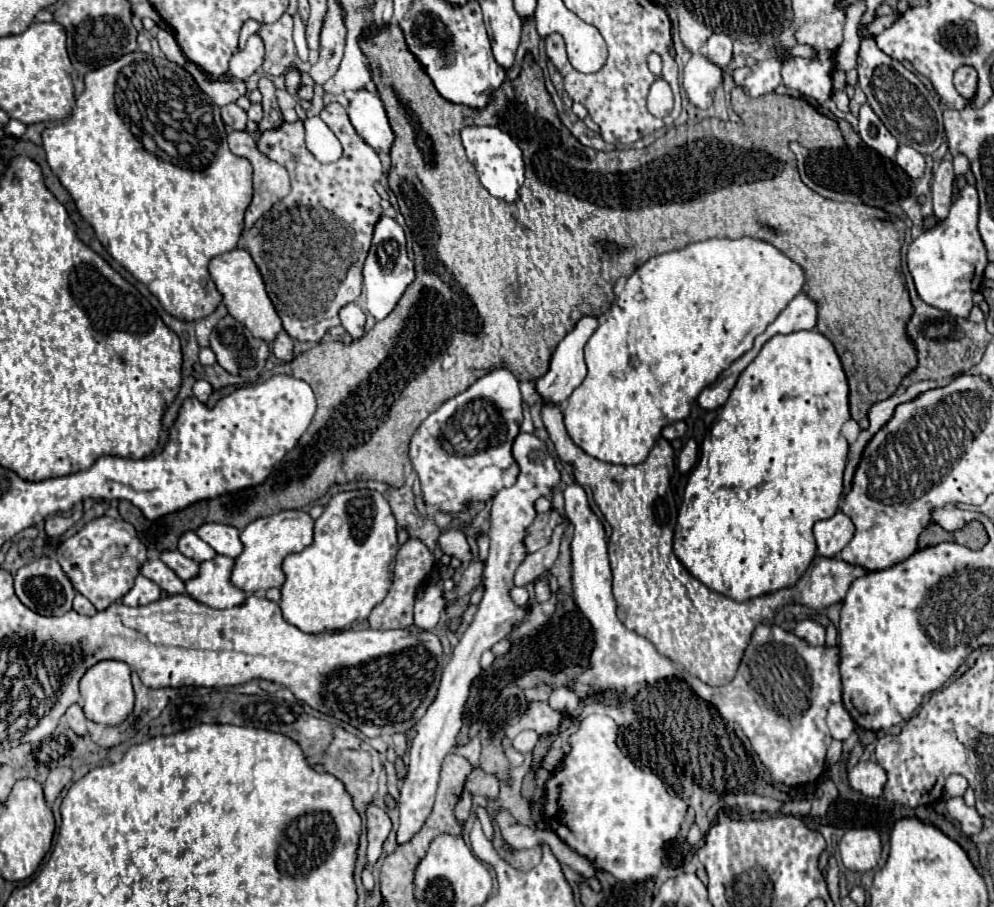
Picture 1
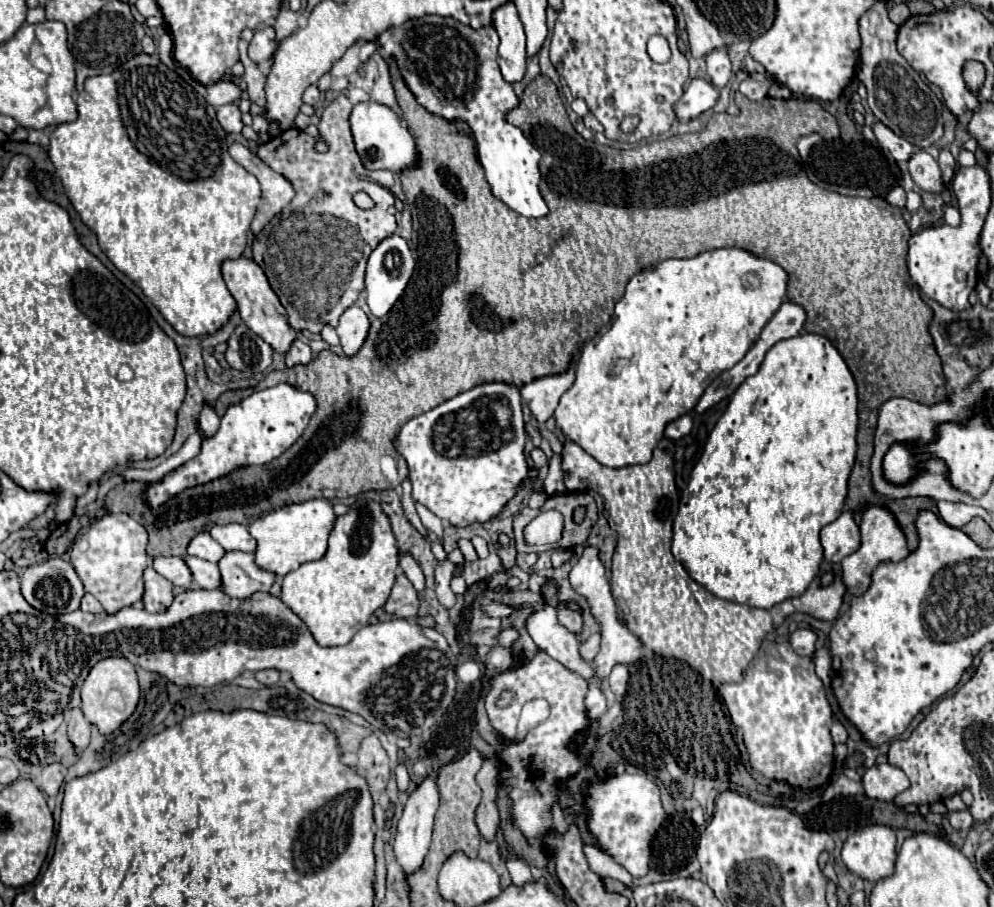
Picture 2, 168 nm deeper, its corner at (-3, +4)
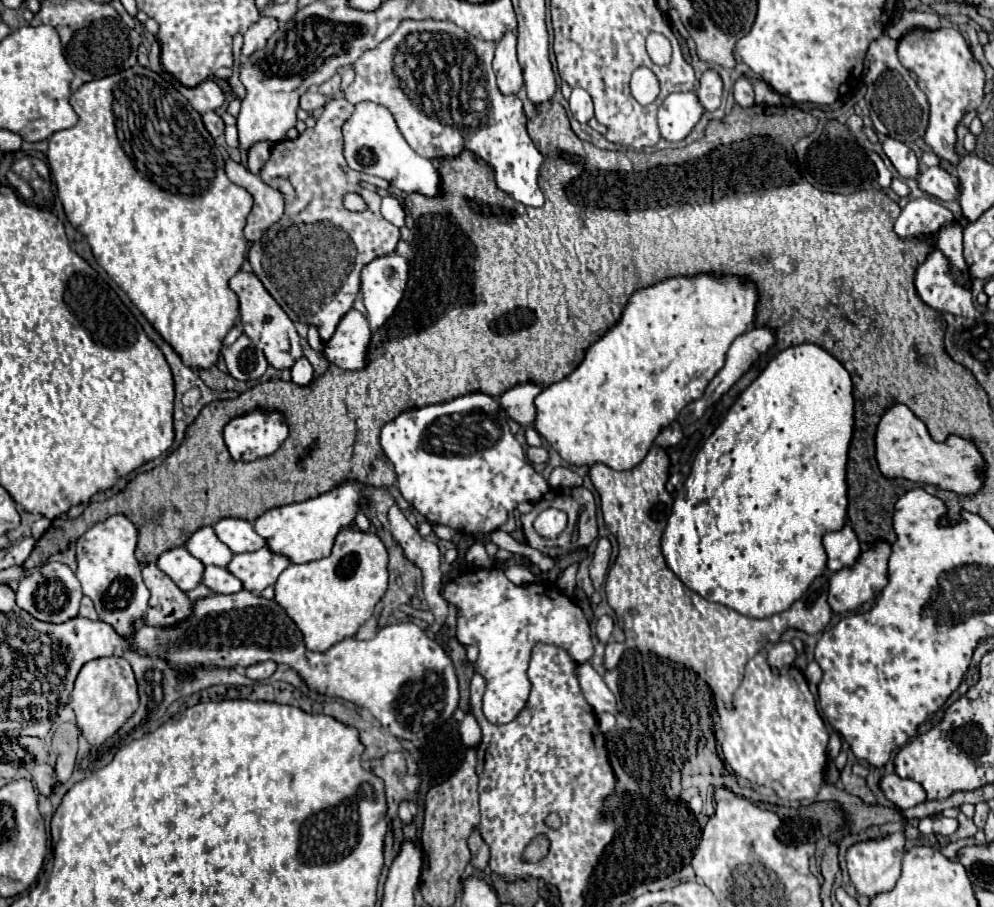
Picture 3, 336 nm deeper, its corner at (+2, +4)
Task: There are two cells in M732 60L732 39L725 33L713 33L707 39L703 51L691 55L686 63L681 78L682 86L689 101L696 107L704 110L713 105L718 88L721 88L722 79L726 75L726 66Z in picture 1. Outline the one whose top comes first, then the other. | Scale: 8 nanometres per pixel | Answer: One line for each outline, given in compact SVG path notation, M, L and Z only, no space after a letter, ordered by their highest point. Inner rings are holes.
M713 33L707 39L703 51L711 62L726 68L732 60L732 39L725 33Z
M704 51L694 53L686 63L681 78L689 101L704 110L713 105L718 88L721 88L726 69L711 62Z

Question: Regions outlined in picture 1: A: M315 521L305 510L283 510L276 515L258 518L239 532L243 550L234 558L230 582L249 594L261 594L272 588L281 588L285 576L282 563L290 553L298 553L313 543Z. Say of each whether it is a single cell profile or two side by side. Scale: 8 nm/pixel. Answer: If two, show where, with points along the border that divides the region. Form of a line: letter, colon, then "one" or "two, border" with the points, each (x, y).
A: one

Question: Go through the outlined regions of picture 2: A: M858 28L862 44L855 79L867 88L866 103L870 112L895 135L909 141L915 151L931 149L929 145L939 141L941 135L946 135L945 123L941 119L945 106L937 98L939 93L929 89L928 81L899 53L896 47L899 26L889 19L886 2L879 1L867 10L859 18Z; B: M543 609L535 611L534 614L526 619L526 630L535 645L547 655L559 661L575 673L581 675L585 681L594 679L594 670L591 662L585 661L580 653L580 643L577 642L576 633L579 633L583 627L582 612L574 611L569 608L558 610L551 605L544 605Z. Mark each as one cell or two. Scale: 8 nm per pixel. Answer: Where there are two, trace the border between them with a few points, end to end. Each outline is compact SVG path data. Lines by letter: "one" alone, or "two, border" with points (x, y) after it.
A: one
B: two, border (557, 609), (557, 620), (575, 634)

